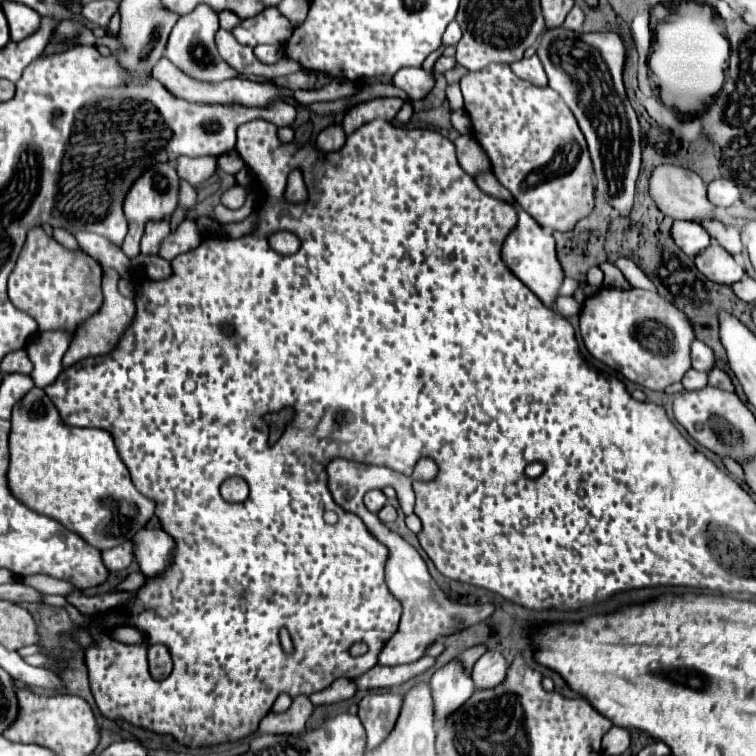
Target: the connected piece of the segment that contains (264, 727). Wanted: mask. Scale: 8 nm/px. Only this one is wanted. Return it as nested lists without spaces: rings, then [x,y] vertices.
[[[298,696],[294,698],[292,706],[282,712],[282,714],[266,715],[260,722],[260,730],[262,734],[300,734],[312,714],[314,706],[306,696]]]

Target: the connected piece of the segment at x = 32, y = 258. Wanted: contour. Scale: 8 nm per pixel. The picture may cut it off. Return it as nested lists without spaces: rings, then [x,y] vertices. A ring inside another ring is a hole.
[[[42,226],[28,230],[16,268],[8,280],[8,296],[18,310],[24,310],[38,322],[38,330],[74,330],[82,320],[102,308],[100,264],[84,250],[68,250],[48,236]]]

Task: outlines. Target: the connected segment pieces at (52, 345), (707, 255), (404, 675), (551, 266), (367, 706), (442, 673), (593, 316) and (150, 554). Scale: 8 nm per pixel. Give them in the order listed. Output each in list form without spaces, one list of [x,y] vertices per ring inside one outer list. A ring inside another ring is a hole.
[[[42,332],[30,340],[30,360],[34,370],[30,378],[38,388],[46,388],[60,374],[60,360],[70,346],[72,334],[68,332]]]
[[[712,242],[706,250],[702,250],[702,254],[694,258],[694,262],[696,262],[696,268],[702,274],[706,274],[706,278],[718,284],[730,286],[742,280],[744,276],[744,268],[718,242]]]
[[[424,656],[418,662],[412,664],[404,664],[404,666],[374,666],[370,668],[366,674],[362,674],[360,678],[356,678],[356,686],[358,690],[374,690],[374,688],[392,688],[398,684],[408,682],[410,678],[416,678],[420,674],[424,674],[426,670],[430,670],[436,664],[434,656]]]
[[[518,204],[514,208],[518,210],[518,226],[514,232],[510,232],[510,238],[506,238],[504,248],[502,248],[502,258],[506,266],[542,300],[542,304],[550,308],[556,302],[562,280],[564,280],[562,266],[556,256],[554,236],[550,232],[544,232],[538,226],[538,222],[530,214],[526,214]]]
[[[392,692],[370,694],[358,702],[358,716],[368,734],[368,748],[376,748],[386,740],[400,714],[400,706],[402,696]]]
[[[448,662],[446,666],[434,672],[430,680],[430,690],[434,698],[436,724],[440,726],[442,718],[458,710],[458,706],[462,706],[462,702],[466,702],[466,698],[474,694],[476,686],[462,666],[458,666],[456,662]]]
[[[602,288],[584,302],[580,334],[596,360],[650,390],[664,390],[680,382],[692,368],[690,342],[694,340],[694,330],[686,314],[656,292]]]
[[[140,530],[132,540],[134,560],[144,576],[154,576],[170,564],[174,540],[164,530]]]

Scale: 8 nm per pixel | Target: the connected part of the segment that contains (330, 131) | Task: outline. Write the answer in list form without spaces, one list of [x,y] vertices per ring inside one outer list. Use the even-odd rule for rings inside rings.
[[[332,124],[316,136],[316,146],[324,152],[334,152],[344,146],[344,140],[346,140],[346,134],[342,130],[342,124]]]

